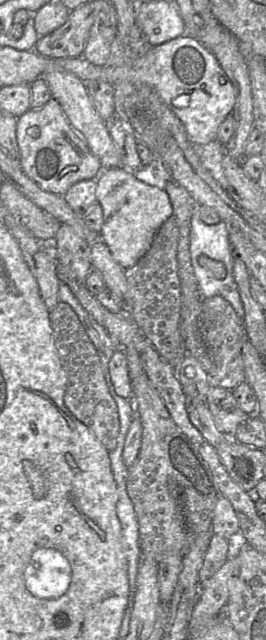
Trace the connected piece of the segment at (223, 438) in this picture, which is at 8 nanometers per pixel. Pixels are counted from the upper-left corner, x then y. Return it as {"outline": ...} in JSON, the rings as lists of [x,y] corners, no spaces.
{"outline":[[[186,396],[186,408],[192,424],[215,449],[224,442],[236,442],[234,434],[222,433],[216,428],[212,414],[204,401]]]}

